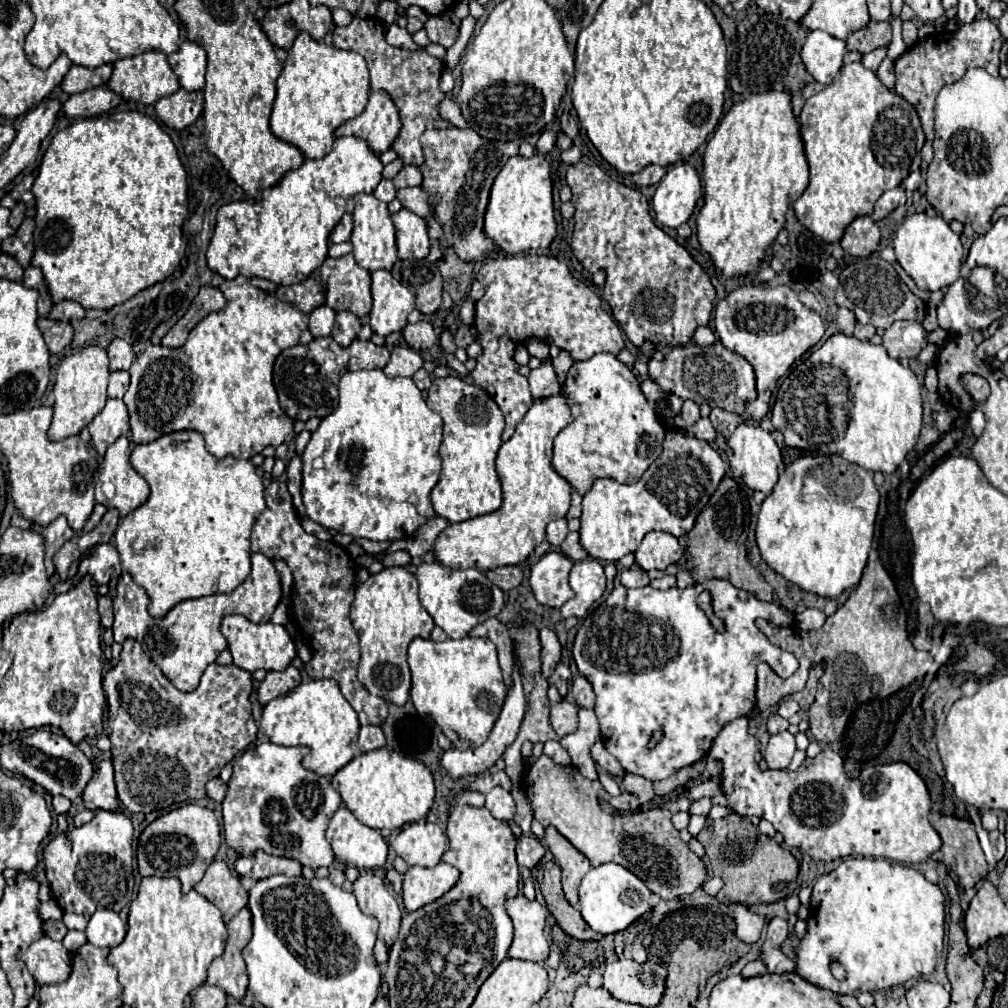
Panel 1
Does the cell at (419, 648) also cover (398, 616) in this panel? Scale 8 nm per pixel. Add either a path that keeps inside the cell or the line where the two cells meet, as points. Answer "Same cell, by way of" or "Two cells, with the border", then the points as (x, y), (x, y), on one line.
Two cells, with the border (409, 702), (412, 684), (412, 674), (410, 673), (410, 668), (408, 665), (409, 644), (415, 638), (418, 637), (430, 639)

